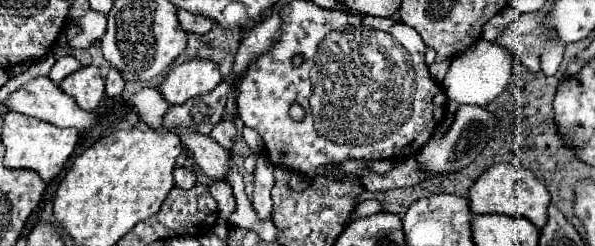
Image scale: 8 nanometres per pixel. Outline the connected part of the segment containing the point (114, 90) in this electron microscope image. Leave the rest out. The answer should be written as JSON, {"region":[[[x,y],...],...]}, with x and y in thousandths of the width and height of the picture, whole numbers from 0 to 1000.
{"region":[[[187,276],[176,317],[176,382],[190,398],[190,390],[200,390],[207,374],[207,358],[210,358],[210,325],[207,325],[203,293],[197,293],[197,276]]]}

